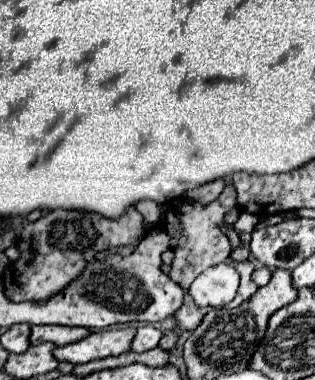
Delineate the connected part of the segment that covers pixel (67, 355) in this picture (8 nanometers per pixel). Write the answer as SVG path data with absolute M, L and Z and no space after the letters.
M132 326L122 328L122 330L98 330L80 342L58 346L54 350L54 356L60 362L70 362L70 364L86 364L98 358L120 356L124 352L130 352L134 334L136 330Z

